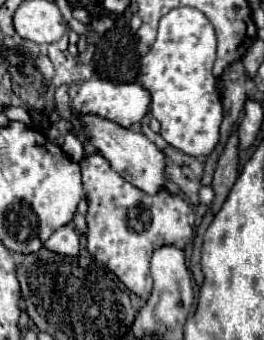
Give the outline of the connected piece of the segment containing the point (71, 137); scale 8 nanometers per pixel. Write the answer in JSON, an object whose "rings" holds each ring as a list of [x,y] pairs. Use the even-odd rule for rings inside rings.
{"rings":[[[68,133],[64,137],[64,143],[62,143],[62,151],[72,159],[72,161],[80,161],[84,157],[84,149],[82,149],[82,143],[80,139],[74,135],[74,133]]]}

